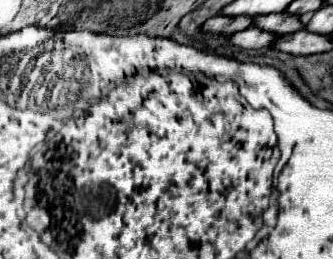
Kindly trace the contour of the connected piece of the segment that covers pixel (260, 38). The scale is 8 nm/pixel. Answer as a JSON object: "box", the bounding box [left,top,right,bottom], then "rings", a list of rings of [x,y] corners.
{"box":[229,26,275,50],"rings":[[[249,26],[249,28],[245,28],[243,32],[229,36],[229,42],[231,42],[233,46],[239,46],[239,48],[259,50],[259,48],[267,48],[267,46],[273,42],[273,38],[275,38],[275,34],[265,32],[265,30],[259,30],[259,28],[255,28],[255,26]]]}

